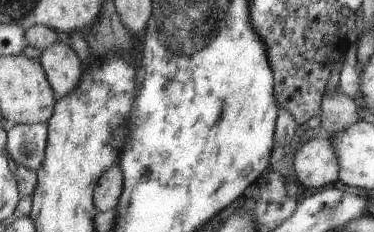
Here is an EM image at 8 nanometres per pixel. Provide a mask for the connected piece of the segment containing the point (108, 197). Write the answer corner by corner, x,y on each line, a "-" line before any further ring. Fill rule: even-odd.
119,164
100,177
99,184
95,188
95,205
98,212
114,210
119,205
120,196
124,192
124,171

